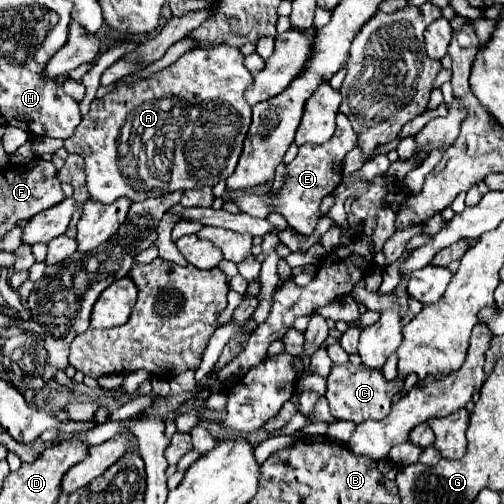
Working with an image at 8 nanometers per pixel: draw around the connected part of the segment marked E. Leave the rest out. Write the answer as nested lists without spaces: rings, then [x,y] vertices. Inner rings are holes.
[[[343,113],[337,115],[337,131],[325,145],[305,143],[299,147],[299,155],[285,167],[285,183],[275,195],[256,196],[244,191],[225,191],[223,198],[233,201],[243,213],[255,218],[267,218],[270,213],[279,213],[285,217],[289,227],[297,229],[299,233],[311,233],[321,217],[319,205],[323,197],[327,197],[339,183],[341,183],[341,161],[343,157],[357,147],[357,135],[351,123],[345,119]]]

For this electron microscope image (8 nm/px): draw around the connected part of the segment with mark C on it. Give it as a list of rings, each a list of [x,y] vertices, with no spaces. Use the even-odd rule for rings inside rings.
[[[351,363],[345,365],[333,365],[329,377],[327,377],[327,401],[331,407],[331,415],[335,419],[361,423],[367,419],[385,419],[391,409],[393,395],[403,389],[403,381],[397,377],[393,381],[385,381],[381,371],[367,371],[363,365],[353,367]]]

